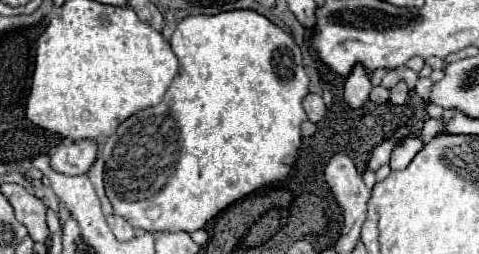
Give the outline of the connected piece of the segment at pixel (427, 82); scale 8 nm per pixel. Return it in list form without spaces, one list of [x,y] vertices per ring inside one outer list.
[[[429,78],[418,79],[415,86],[415,91],[418,96],[423,99],[424,102],[429,102],[429,94],[432,86],[433,82]]]

